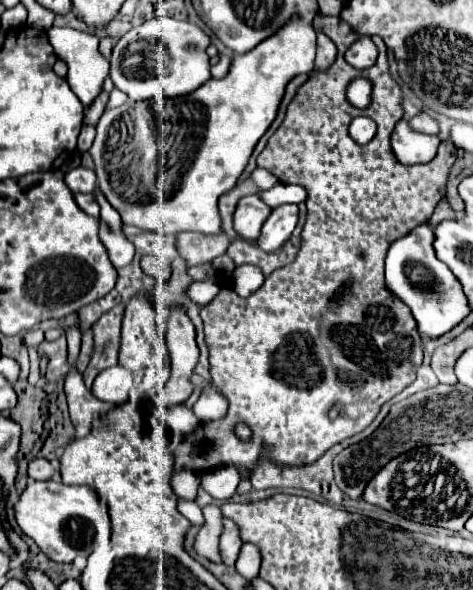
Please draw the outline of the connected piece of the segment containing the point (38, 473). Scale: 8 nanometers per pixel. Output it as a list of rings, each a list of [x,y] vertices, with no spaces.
[[[36,458],[28,464],[28,476],[32,480],[50,480],[52,466],[46,458]]]

